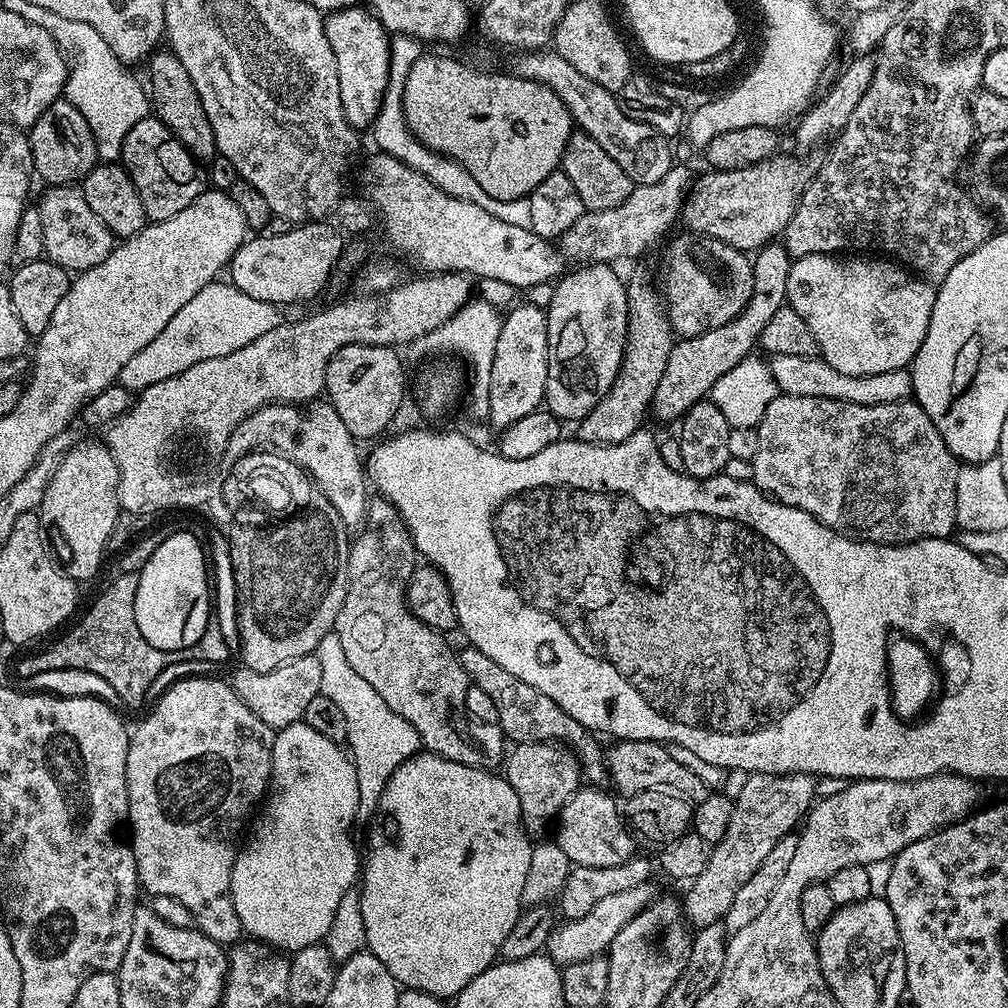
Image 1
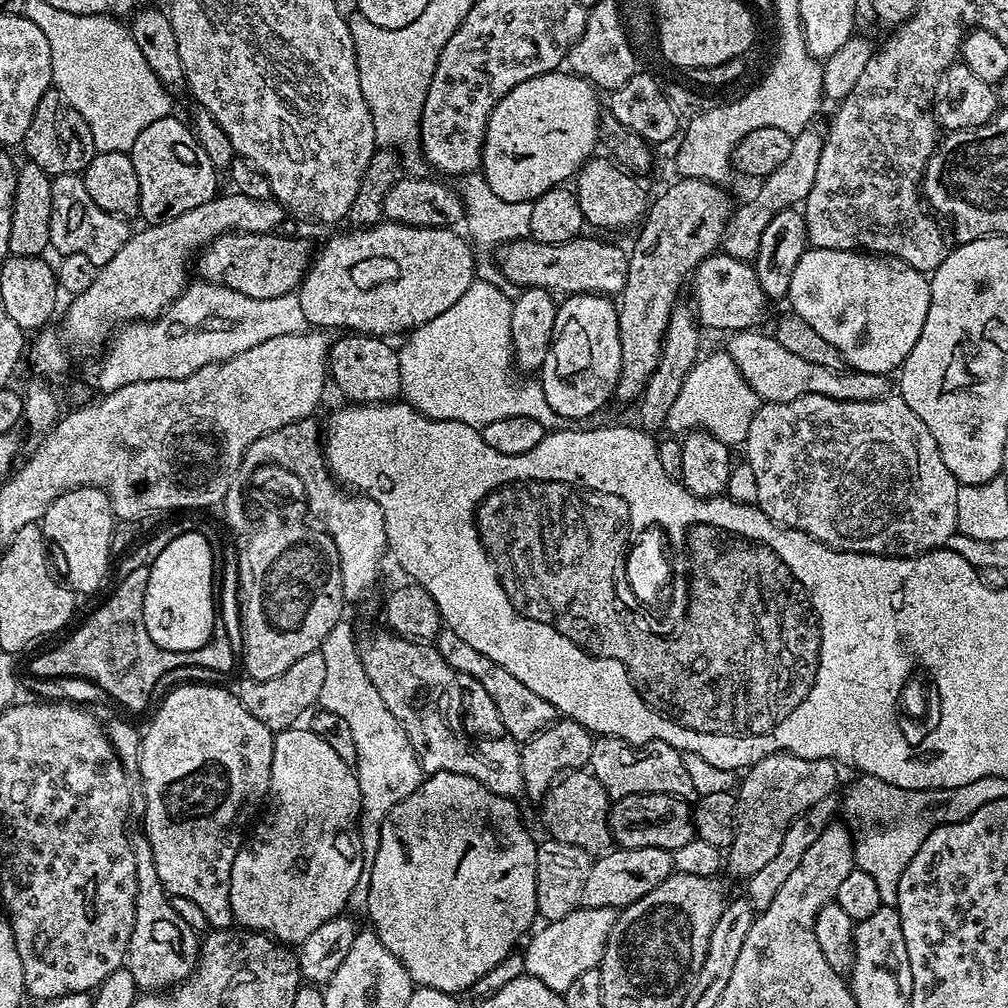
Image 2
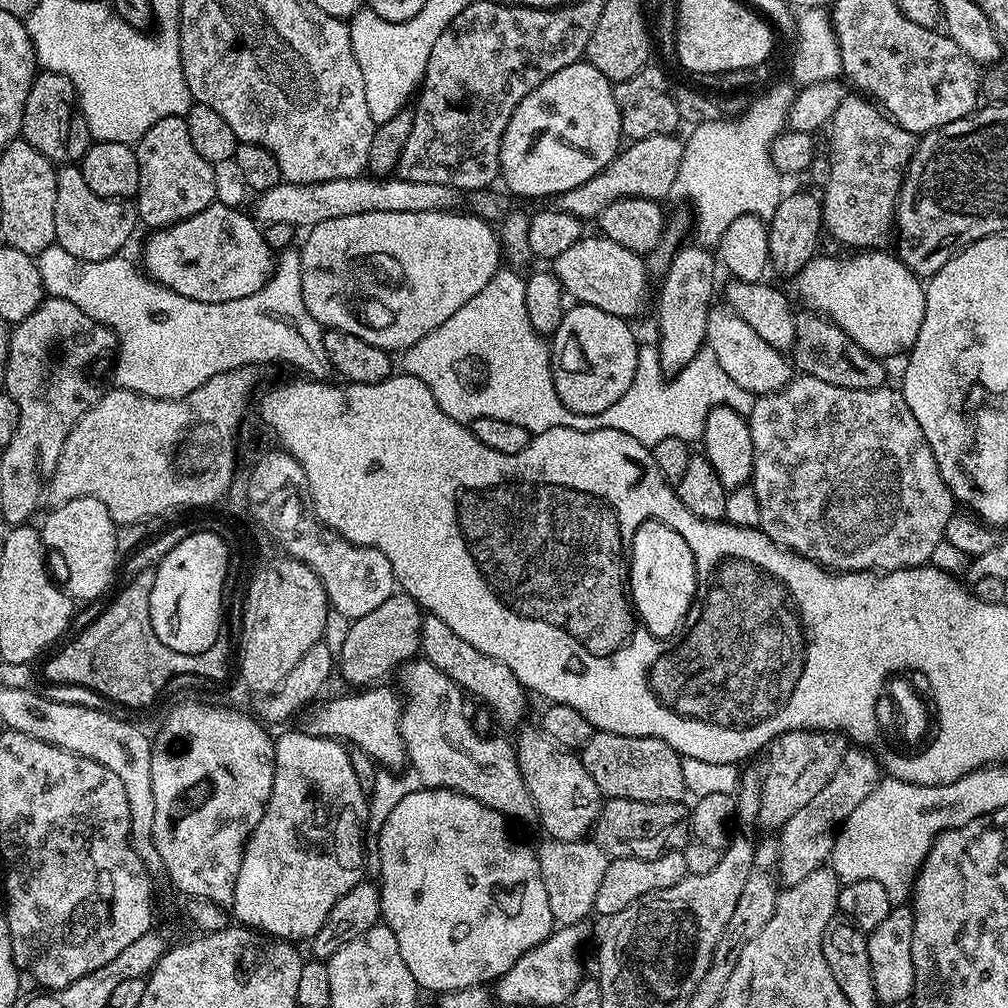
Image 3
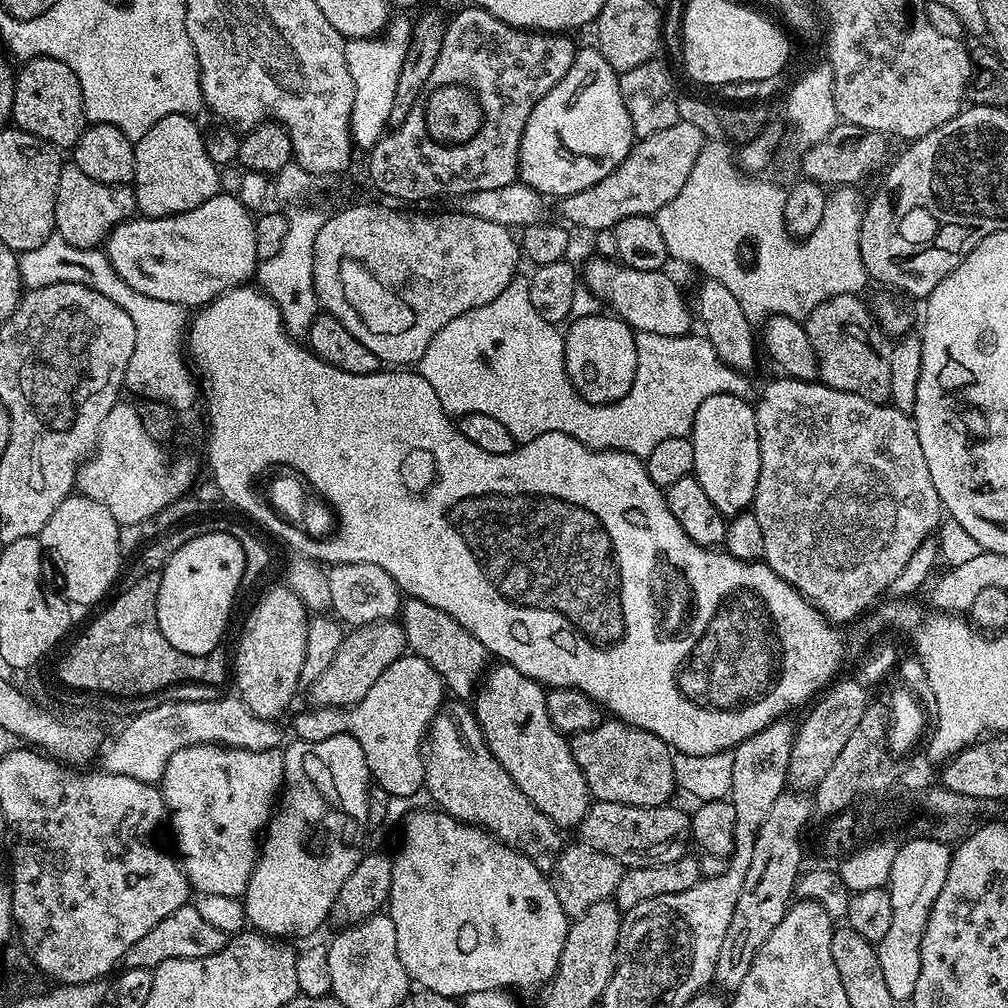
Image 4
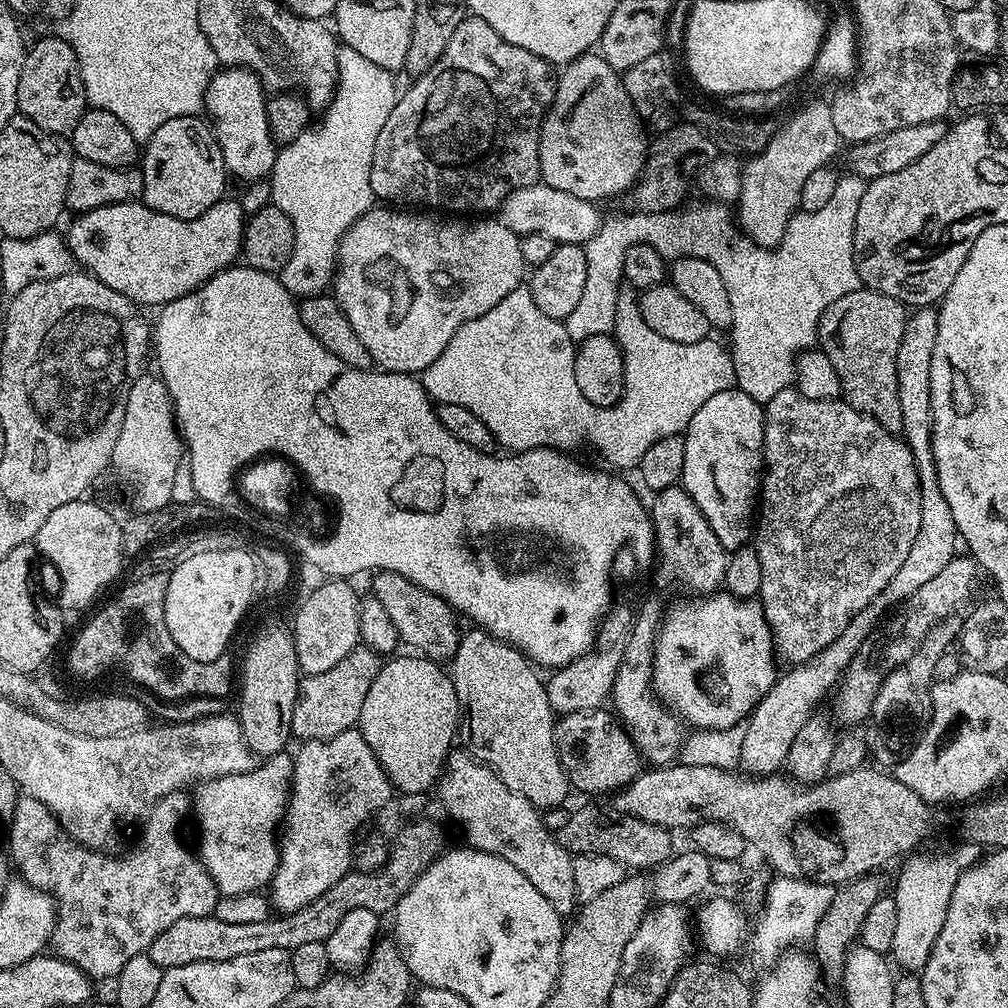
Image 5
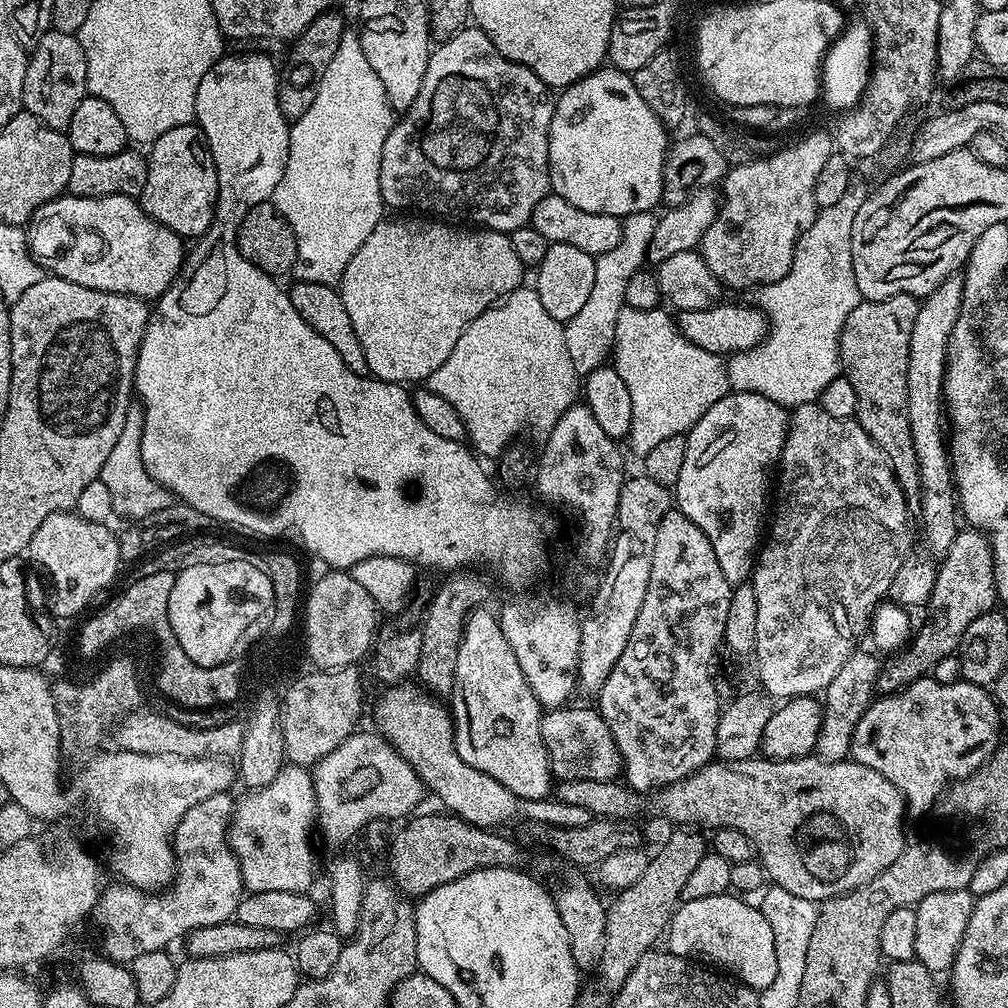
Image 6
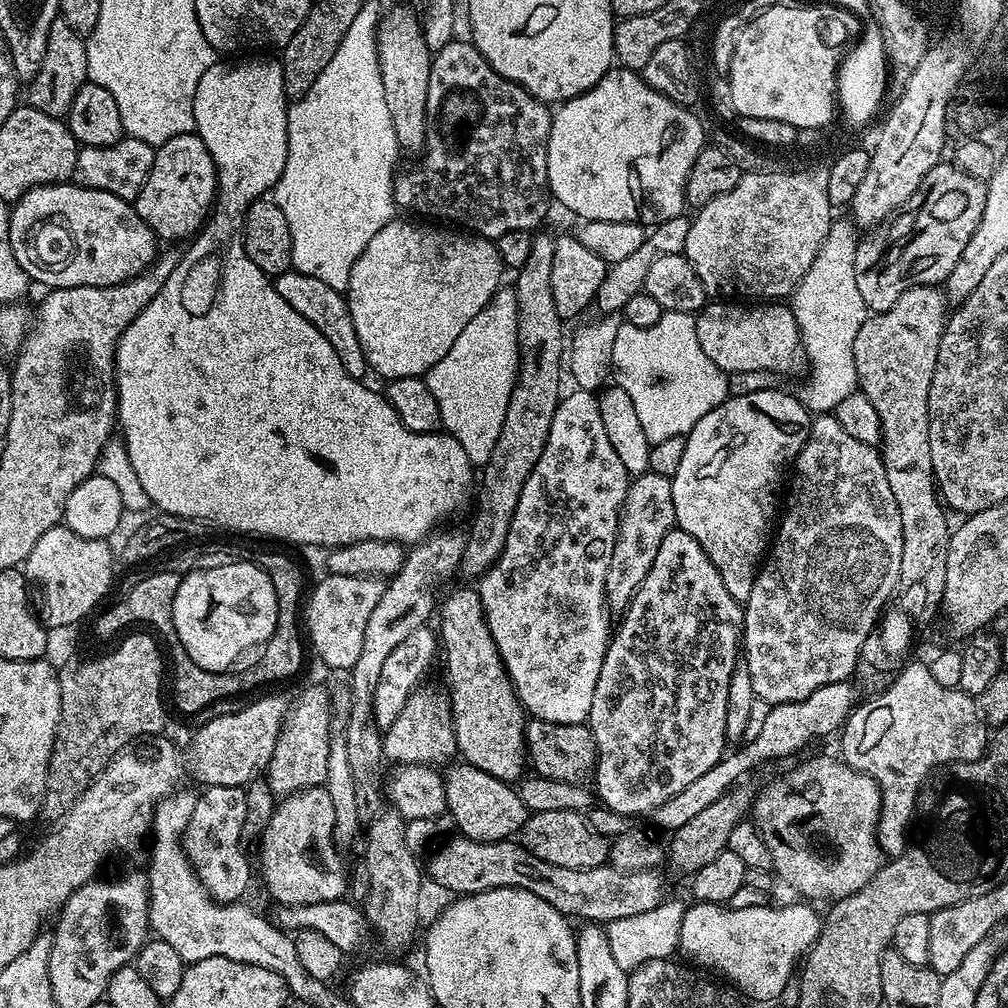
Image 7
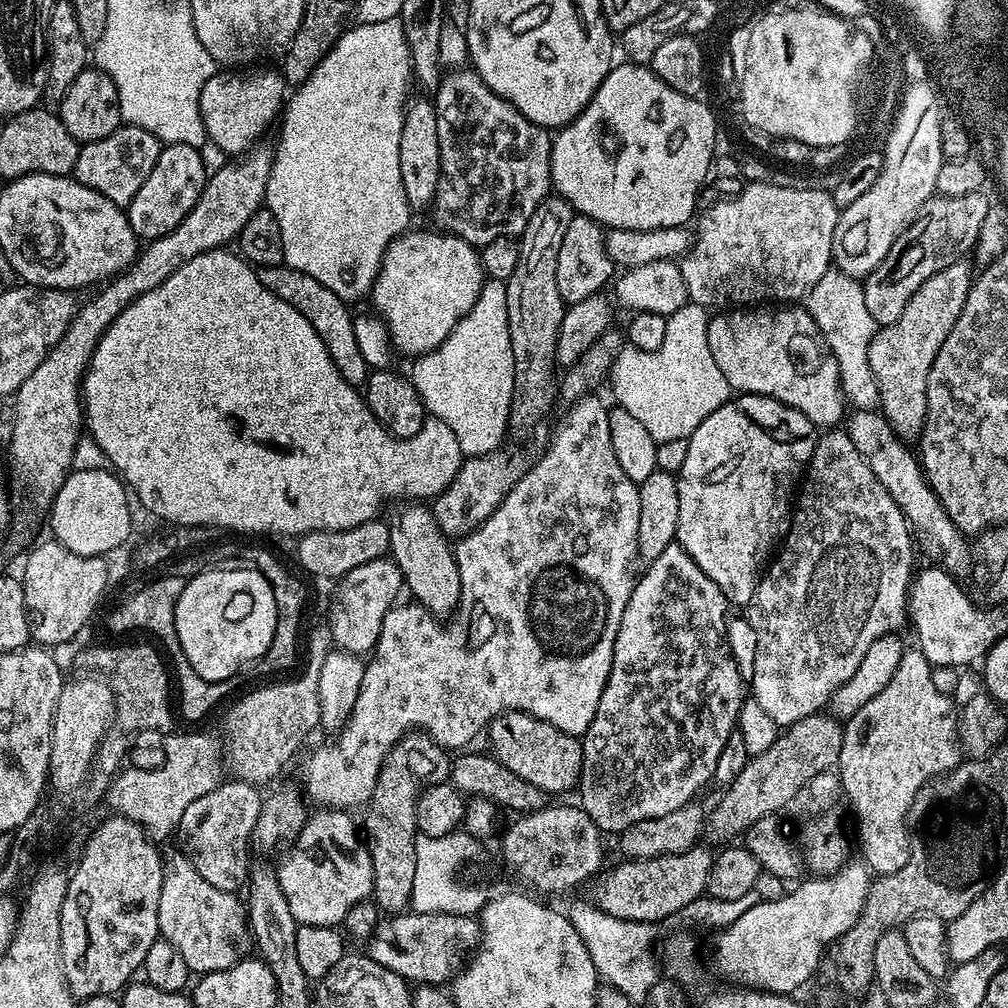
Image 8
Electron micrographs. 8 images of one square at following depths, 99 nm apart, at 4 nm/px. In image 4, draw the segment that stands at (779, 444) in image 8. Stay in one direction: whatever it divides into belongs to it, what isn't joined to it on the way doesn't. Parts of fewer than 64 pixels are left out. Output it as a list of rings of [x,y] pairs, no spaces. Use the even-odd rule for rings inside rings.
[[[721,392],[706,398],[702,406],[698,406],[698,414],[694,414],[690,433],[694,446],[692,475],[725,518],[736,517],[751,509],[758,486],[758,422],[755,407],[751,403],[747,404],[748,402],[743,396]]]

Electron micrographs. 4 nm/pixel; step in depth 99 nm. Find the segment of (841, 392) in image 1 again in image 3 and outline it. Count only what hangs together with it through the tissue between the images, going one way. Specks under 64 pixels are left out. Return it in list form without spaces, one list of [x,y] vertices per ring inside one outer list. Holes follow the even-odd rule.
[[[713,306],[710,310],[706,318],[706,346],[714,350],[714,358],[718,358],[731,380],[754,398],[782,390],[793,379],[794,368],[789,357],[770,346],[766,338],[756,333],[754,326],[742,322],[742,318],[727,306]]]

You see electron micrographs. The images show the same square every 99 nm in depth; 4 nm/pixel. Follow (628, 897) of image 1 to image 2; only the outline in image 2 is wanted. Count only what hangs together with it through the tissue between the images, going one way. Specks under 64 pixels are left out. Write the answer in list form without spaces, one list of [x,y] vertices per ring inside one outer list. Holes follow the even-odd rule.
[[[577,907],[566,918],[549,920],[537,927],[527,941],[528,948],[523,949],[524,971],[529,976],[538,978],[538,982],[546,982],[550,990],[564,993],[566,986],[572,985],[578,974],[586,974],[586,970],[599,968],[604,947],[608,941],[610,930],[614,930],[618,912],[614,908],[581,908]]]

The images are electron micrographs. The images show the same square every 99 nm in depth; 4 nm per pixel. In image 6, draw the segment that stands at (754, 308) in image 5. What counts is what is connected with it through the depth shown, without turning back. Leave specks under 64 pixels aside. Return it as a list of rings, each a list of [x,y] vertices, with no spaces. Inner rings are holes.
[[[853,178],[850,186],[846,186],[846,194],[842,194],[842,198],[838,198],[838,202],[830,206],[826,214],[817,215],[808,231],[800,235],[800,241],[796,243],[794,262],[788,273],[778,282],[761,284],[755,289],[754,304],[768,317],[768,335],[755,348],[734,352],[727,357],[728,387],[731,391],[762,394],[762,398],[770,398],[770,402],[778,402],[791,410],[803,404],[817,403],[822,390],[826,390],[830,382],[834,382],[834,378],[841,375],[842,326],[850,310],[854,310],[854,306],[862,302],[858,282],[854,278],[850,234],[854,230],[854,218],[862,207],[862,202],[866,202],[869,191],[869,185],[864,185],[860,178]],[[639,212],[623,217],[622,238],[618,246],[596,257],[594,290],[590,290],[590,298],[584,303],[582,310],[578,310],[578,314],[574,314],[574,318],[564,324],[566,351],[570,353],[570,362],[577,374],[587,374],[595,368],[605,367],[606,361],[613,355],[615,323],[618,312],[625,306],[626,282],[645,263],[656,221],[657,217],[652,212]]]

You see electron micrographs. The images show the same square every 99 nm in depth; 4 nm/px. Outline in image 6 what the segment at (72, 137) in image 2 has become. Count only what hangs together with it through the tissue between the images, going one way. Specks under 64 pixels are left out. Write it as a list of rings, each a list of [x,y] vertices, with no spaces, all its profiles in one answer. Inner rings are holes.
[[[49,30],[31,49],[26,66],[26,82],[22,82],[22,108],[46,126],[67,129],[78,102],[89,95],[86,74],[86,54],[80,45],[79,35]]]

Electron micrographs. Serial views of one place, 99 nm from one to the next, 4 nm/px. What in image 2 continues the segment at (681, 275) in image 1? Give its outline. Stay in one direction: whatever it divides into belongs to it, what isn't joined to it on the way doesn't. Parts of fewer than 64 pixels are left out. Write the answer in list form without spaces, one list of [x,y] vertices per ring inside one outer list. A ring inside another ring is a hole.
[[[723,250],[717,251],[701,260],[691,284],[692,296],[696,299],[694,315],[705,329],[725,328],[728,334],[752,330],[764,316],[766,297],[762,286],[758,286],[755,267],[749,261],[736,260]]]

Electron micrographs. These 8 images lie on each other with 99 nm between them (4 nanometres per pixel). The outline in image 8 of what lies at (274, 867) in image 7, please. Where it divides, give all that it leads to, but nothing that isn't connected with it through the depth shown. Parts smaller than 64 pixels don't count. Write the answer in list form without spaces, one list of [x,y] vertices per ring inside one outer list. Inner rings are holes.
[[[316,810],[316,813],[309,815],[304,821],[302,830],[296,835],[294,843],[287,849],[285,858],[281,864],[278,864],[278,875],[280,877],[280,885],[282,886],[282,894],[286,894],[286,902],[290,906],[290,914],[294,914],[297,925],[305,924],[306,926],[333,926],[343,925],[344,919],[350,912],[350,908],[356,903],[369,899],[373,895],[374,882],[374,866],[372,859],[368,853],[368,845],[362,839],[361,833],[358,831],[358,824],[352,821],[353,813],[348,810]]]

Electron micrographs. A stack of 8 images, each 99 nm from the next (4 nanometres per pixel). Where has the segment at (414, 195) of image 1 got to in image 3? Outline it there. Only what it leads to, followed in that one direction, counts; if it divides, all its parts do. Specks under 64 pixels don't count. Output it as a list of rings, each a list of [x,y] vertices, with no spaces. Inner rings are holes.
[[[599,234],[581,236],[578,242],[574,242],[574,246],[569,246],[566,251],[558,254],[555,260],[551,261],[550,268],[555,272],[558,282],[564,287],[565,293],[575,303],[598,306],[598,310],[606,310],[606,314],[633,318],[632,316],[638,315],[643,310],[647,300],[649,303],[648,276],[650,277],[650,270],[646,265],[645,257],[634,250],[626,250],[626,246],[618,246],[618,242],[605,236]]]

